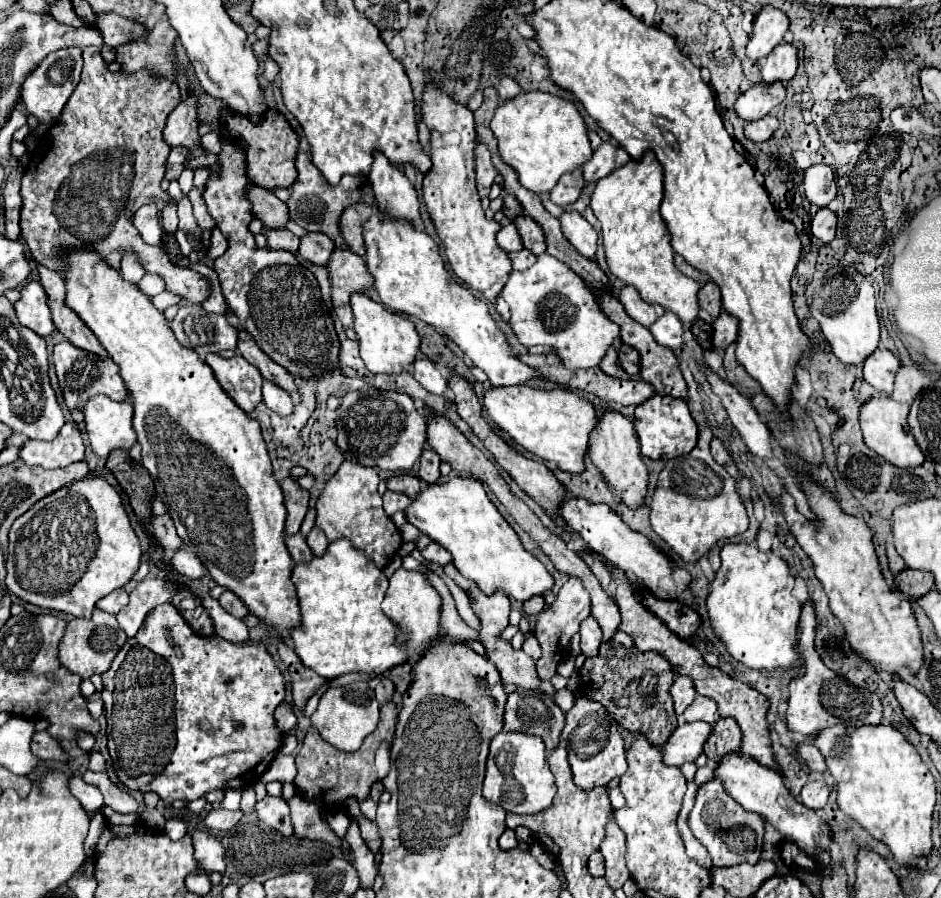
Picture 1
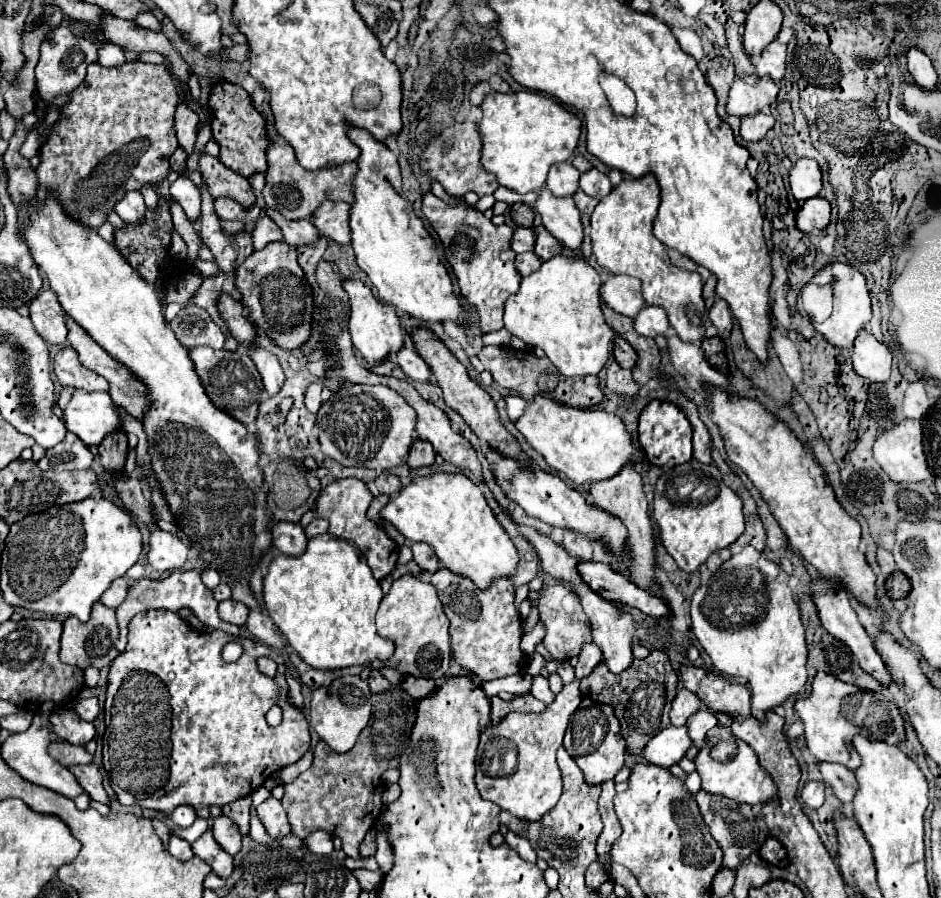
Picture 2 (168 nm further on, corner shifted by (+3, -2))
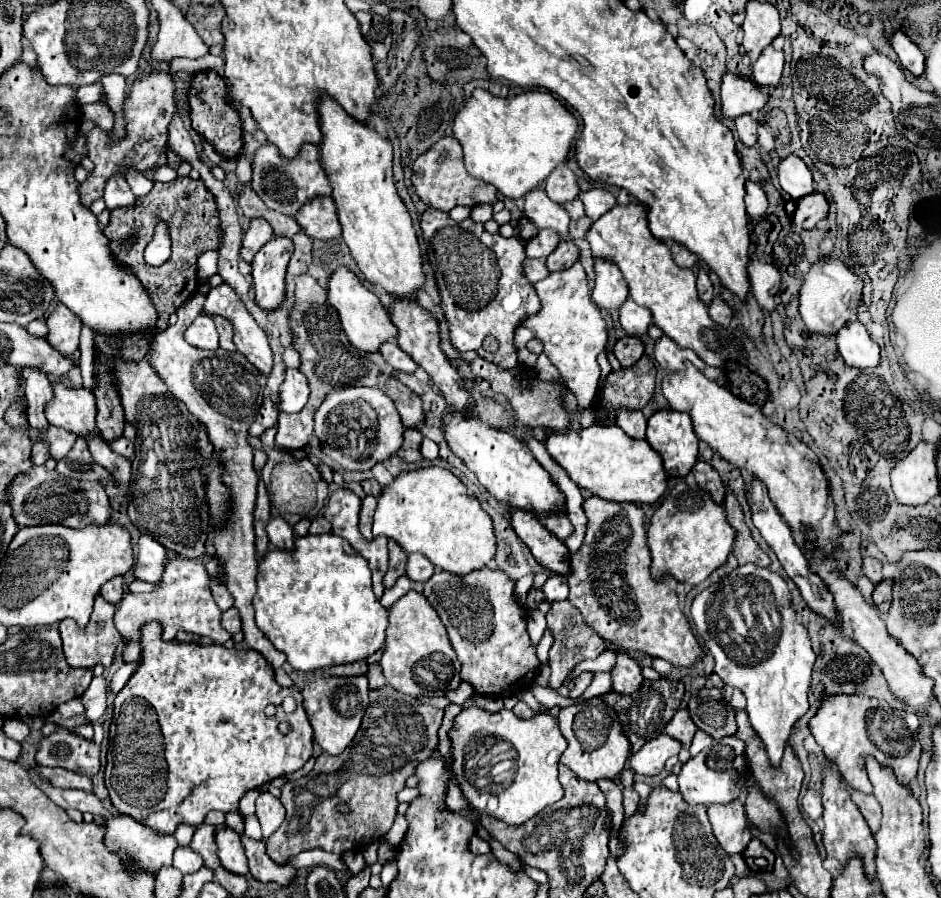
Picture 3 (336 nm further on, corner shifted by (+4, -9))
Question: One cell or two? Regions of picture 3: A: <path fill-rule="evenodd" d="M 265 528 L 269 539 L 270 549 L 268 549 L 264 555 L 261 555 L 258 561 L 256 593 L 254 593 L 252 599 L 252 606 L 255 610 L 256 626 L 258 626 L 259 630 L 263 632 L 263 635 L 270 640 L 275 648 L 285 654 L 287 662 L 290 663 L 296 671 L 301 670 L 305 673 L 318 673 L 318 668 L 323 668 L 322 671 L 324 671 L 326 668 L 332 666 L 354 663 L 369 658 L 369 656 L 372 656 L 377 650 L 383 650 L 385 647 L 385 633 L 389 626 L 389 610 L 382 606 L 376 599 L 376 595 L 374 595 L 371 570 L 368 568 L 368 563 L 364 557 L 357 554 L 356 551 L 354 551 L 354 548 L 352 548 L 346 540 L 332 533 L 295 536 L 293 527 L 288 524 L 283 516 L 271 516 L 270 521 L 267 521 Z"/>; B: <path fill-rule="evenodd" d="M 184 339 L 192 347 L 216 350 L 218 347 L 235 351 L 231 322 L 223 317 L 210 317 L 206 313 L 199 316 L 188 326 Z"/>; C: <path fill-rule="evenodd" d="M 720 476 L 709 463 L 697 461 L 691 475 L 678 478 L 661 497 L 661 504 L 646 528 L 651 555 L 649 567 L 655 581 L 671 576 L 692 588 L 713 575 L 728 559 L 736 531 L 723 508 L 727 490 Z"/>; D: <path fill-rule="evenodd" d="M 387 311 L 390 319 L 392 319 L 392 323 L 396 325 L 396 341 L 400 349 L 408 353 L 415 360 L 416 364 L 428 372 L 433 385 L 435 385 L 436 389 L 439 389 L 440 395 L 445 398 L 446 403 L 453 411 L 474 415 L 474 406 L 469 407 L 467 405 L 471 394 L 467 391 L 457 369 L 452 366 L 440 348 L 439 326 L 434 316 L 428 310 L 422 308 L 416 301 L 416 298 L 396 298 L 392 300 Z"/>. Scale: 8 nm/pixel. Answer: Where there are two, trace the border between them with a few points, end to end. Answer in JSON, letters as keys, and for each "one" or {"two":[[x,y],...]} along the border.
{"A":{"two":[[295,536],[293,546],[290,549],[270,548]]},"B":{"two":[[213,317],[217,332],[219,346]]},"C":{"two":[[692,474],[694,480],[717,503],[722,505]]},"D":"one"}

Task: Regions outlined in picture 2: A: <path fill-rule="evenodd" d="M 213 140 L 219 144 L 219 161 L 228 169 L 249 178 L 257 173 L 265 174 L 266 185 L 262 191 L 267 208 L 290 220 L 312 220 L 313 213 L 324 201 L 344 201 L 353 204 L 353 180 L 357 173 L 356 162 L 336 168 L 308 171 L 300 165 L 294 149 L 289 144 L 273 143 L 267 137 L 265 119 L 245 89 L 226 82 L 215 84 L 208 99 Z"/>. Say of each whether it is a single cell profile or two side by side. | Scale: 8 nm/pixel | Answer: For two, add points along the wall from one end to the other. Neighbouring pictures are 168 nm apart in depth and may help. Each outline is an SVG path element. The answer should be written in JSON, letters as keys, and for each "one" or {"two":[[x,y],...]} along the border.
{"A":{"two":[[271,142],[266,149],[266,174]]}}

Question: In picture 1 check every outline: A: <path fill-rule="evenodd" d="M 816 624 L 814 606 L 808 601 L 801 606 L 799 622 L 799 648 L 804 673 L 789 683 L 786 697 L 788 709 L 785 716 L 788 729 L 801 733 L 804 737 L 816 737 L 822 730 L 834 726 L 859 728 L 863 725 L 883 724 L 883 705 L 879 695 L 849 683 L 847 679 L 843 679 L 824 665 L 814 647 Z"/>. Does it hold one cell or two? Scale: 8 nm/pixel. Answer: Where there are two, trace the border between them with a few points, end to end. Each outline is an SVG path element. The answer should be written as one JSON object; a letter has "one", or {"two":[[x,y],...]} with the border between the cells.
{"A":"one"}

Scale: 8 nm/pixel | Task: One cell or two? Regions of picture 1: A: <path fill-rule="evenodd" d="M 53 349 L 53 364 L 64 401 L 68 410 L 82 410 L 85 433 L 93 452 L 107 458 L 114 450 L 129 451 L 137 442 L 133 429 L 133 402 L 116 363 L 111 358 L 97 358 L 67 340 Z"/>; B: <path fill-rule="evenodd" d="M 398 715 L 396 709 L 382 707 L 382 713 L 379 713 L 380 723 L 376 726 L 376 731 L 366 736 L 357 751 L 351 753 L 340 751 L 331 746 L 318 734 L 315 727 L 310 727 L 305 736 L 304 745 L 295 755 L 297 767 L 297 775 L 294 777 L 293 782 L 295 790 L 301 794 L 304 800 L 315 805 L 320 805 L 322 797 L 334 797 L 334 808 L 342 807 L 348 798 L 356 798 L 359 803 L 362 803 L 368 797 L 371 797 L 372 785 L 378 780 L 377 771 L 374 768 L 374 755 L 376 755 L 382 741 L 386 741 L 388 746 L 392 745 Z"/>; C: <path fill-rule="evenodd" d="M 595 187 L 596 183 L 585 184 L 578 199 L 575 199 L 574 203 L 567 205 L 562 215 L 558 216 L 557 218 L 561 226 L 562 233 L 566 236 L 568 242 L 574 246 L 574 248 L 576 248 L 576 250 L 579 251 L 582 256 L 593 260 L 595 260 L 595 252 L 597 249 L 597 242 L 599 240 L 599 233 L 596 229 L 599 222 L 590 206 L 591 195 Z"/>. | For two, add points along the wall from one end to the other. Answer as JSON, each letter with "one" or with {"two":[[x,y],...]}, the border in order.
{"A":{"two":[[129,399],[113,400],[104,393],[99,392],[91,396],[82,405],[81,409]]},"B":"one","C":{"two":[[565,210],[575,210],[596,227]]}}

